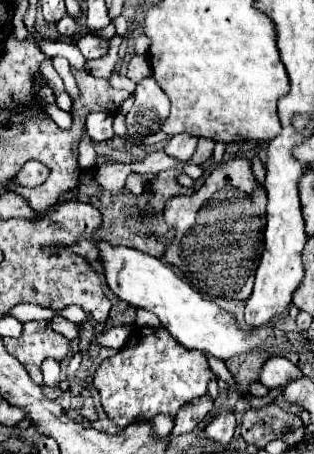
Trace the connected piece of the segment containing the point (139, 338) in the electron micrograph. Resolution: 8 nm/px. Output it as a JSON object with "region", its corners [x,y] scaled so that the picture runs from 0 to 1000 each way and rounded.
{"region":[[[427,720],[408,756],[363,786],[325,795],[299,822],[299,848],[318,861],[331,905],[376,941],[401,941],[427,927],[478,927],[503,910],[554,914],[580,892],[643,874],[662,861],[669,835],[694,835],[694,826],[669,813],[656,782],[599,778],[599,769],[567,760],[522,720]]]}

